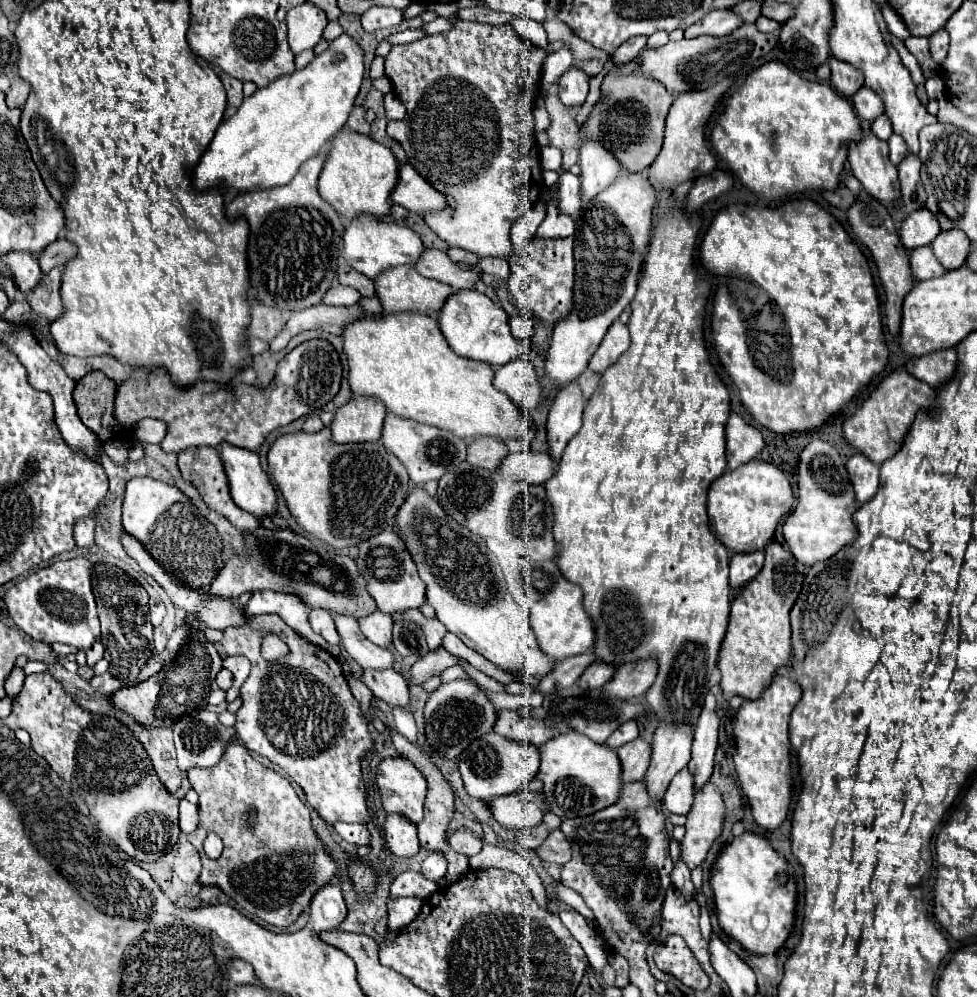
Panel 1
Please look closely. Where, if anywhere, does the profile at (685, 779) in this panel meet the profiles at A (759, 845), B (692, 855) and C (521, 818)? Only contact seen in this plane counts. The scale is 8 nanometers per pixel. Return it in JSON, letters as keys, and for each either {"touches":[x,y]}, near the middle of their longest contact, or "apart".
{"A":"apart","B":{"touches":[691,804]},"C":"apart"}

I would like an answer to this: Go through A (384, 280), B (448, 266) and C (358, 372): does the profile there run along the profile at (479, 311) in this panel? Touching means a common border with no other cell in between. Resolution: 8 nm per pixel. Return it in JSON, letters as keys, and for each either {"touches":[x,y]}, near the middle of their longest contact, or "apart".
{"A":{"touches":[443,304]},"B":{"touches":[463,289]},"C":{"touches":[454,351]}}

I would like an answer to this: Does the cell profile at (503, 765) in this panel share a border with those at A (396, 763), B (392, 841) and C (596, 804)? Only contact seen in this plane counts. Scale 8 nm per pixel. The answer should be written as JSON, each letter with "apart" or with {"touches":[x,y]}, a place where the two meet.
{"A":"apart","B":"apart","C":{"touches":[539,760]}}

